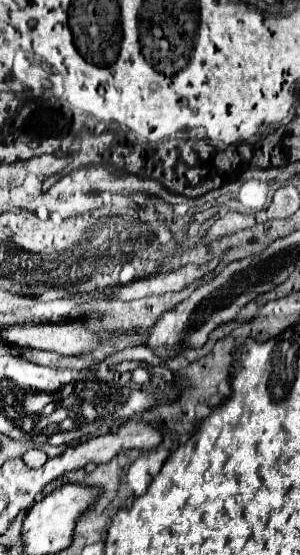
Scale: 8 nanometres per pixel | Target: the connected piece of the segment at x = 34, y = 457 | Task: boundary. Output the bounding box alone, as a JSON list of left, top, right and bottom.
[22,449,48,469]

